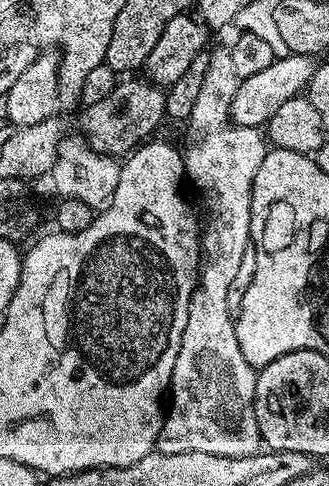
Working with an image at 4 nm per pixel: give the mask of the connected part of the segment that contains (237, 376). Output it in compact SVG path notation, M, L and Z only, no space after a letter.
M231 47L216 48L207 53L206 78L202 78L202 87L194 110L188 115L187 127L193 128L193 140L188 149L182 152L182 172L200 195L202 212L202 235L200 238L200 274L196 289L190 298L190 310L186 318L186 330L182 330L182 346L178 346L178 358L174 358L174 374L170 385L172 405L167 405L162 416L160 433L156 439L155 451L162 454L190 454L201 452L222 458L245 460L248 456L261 451L258 420L255 418L255 384L257 369L252 369L248 361L245 345L238 342L236 322L233 312L226 306L226 293L230 290L238 266L242 263L242 254L252 242L250 234L250 206L252 205L252 183L258 166L266 151L266 140L259 128L247 128L232 123L232 103L234 94L238 94L241 80L233 65Z

